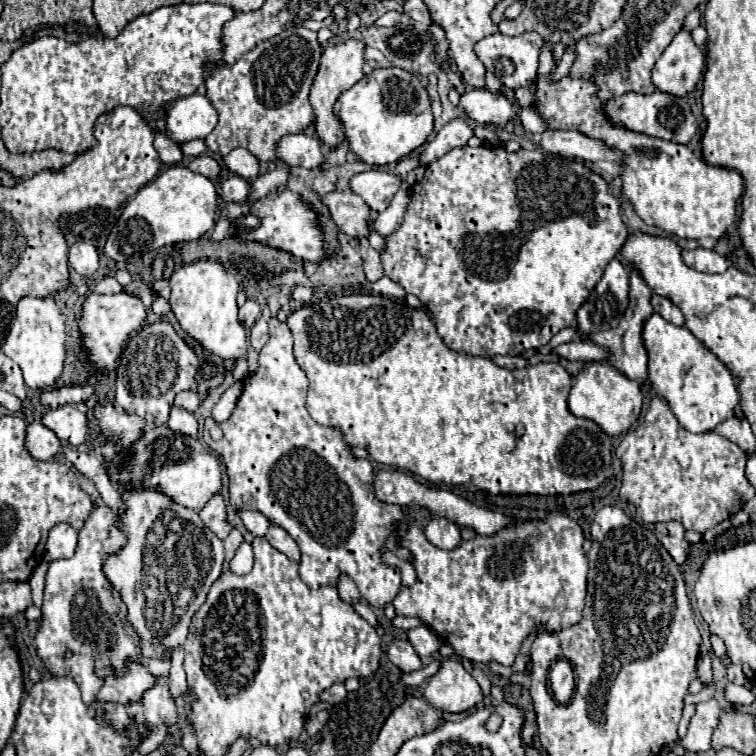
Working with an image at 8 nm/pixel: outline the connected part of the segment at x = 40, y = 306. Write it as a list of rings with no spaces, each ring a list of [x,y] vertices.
[[[22,298],[16,306],[16,322],[2,346],[2,352],[10,356],[22,370],[24,382],[32,390],[50,390],[62,374],[66,360],[64,350],[64,316],[56,302],[50,298]]]

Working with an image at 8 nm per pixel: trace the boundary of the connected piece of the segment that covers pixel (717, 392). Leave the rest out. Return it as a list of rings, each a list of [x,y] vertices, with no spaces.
[[[652,314],[644,324],[642,338],[648,352],[648,380],[654,392],[668,402],[674,416],[686,430],[708,432],[736,414],[740,394],[734,376],[694,338],[688,328],[674,326],[660,314]]]

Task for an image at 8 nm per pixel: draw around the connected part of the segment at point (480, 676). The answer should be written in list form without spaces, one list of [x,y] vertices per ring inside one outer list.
[[[476,666],[476,668],[472,670],[472,676],[474,676],[474,678],[476,678],[476,682],[480,684],[483,694],[488,696],[488,694],[490,694],[490,678],[488,674],[486,674],[486,672],[484,672],[480,666]]]

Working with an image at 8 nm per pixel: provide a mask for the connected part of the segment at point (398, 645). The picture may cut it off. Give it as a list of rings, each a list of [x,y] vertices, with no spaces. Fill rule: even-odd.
[[[392,640],[386,648],[386,654],[388,654],[388,660],[404,672],[414,672],[422,668],[422,662],[408,640]]]

